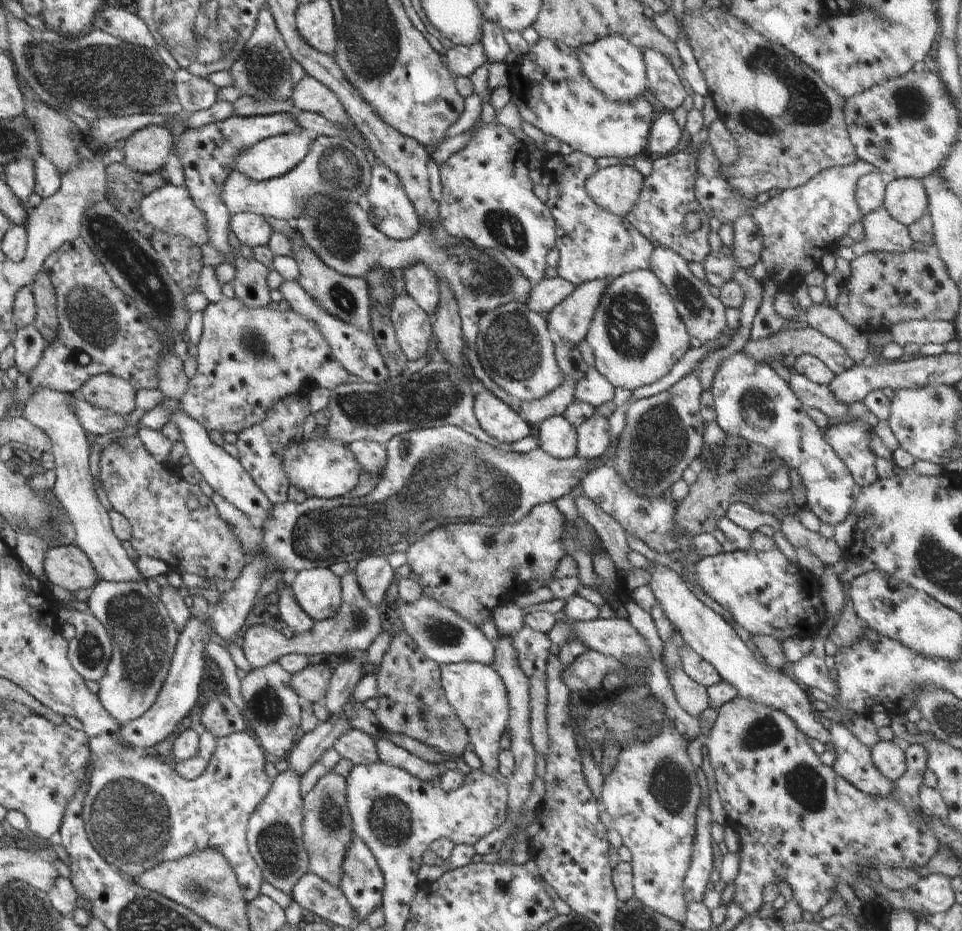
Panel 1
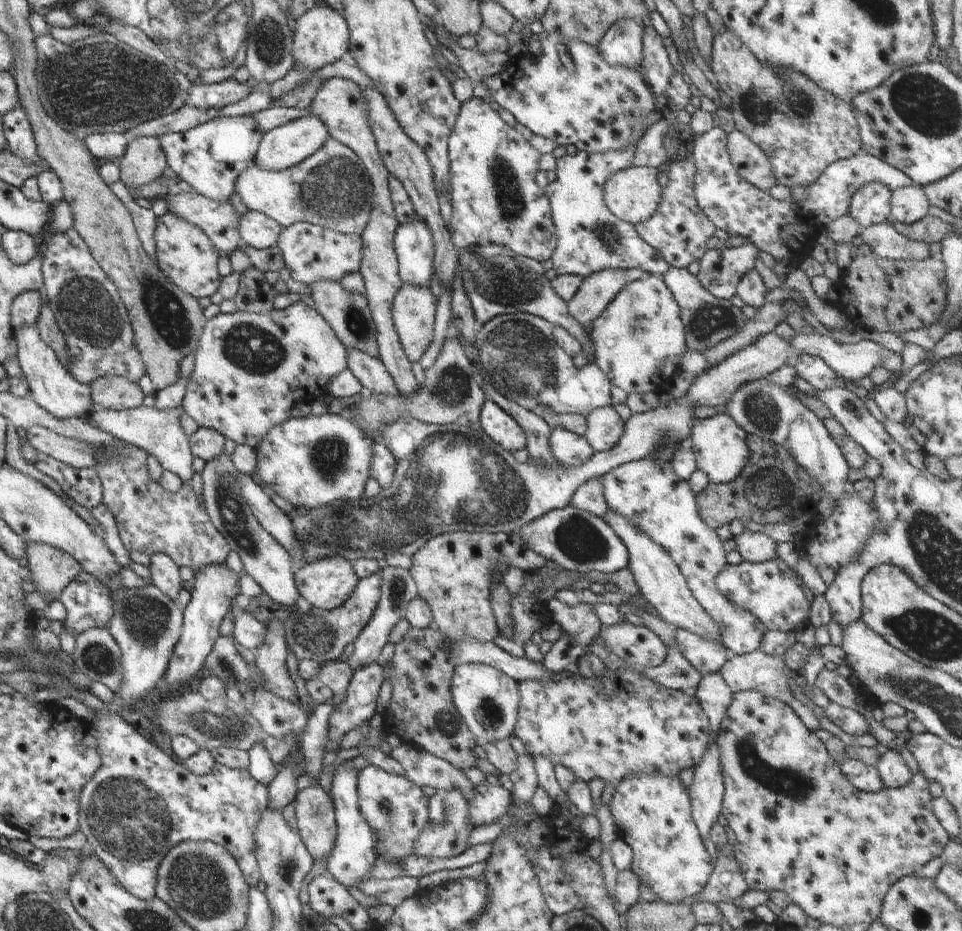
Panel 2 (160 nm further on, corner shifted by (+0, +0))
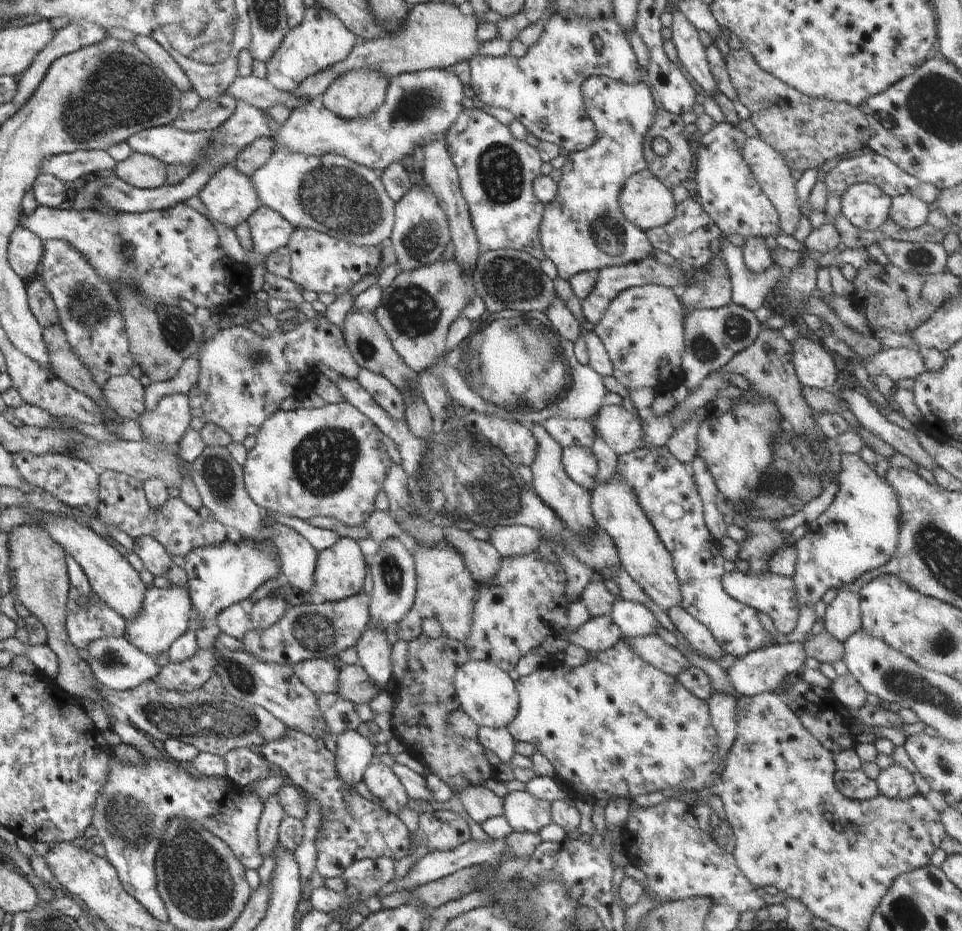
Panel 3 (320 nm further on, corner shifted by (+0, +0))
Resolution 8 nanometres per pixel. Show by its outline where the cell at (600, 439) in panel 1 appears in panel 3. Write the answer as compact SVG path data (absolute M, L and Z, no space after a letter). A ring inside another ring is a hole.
M605 405L598 410L593 426L596 426L597 438L602 438L602 442L606 442L606 446L620 456L642 446L642 419L641 412L630 412L622 405Z

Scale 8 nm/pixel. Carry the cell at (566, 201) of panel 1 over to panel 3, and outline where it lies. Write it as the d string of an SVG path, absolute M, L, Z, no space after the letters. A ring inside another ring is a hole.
M592 76L582 84L586 114L588 119L595 123L597 142L594 142L590 148L578 153L570 153L566 157L566 163L561 169L562 180L557 183L558 194L552 202L546 204L538 234L546 259L554 263L558 269L558 277L562 280L568 281L569 277L582 272L628 265L646 258L656 259L654 248L650 245L644 231L629 222L618 208L618 194L624 182L630 176L647 169L643 150L644 138L658 114L658 108L654 104L649 87L645 80L634 82L634 84L622 84L606 76Z

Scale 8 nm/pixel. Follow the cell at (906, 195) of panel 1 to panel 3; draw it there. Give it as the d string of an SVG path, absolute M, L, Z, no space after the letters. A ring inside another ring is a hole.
M906 194L892 199L889 218L900 228L912 231L927 224L929 212L930 204Z

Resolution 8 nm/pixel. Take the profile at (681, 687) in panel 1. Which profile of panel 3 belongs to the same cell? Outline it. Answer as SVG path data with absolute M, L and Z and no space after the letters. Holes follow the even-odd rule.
M646 634L635 638L624 637L630 648L642 658L644 662L662 670L665 674L676 675L691 666L690 662L676 647L669 646L657 634Z

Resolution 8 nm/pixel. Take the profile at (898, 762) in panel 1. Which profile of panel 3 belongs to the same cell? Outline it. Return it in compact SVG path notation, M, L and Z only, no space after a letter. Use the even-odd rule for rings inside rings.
M897 763L880 770L875 782L879 794L893 800L906 800L917 794L916 784L910 772Z

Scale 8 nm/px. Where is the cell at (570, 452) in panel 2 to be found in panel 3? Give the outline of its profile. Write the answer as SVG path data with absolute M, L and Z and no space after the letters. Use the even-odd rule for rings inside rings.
M566 446L562 450L562 463L566 474L582 488L592 492L598 474L597 459L588 446Z

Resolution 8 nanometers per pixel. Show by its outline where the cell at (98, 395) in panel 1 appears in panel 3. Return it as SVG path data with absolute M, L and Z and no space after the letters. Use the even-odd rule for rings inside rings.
M130 374L108 378L100 390L108 408L120 418L136 421L145 410L145 388Z

